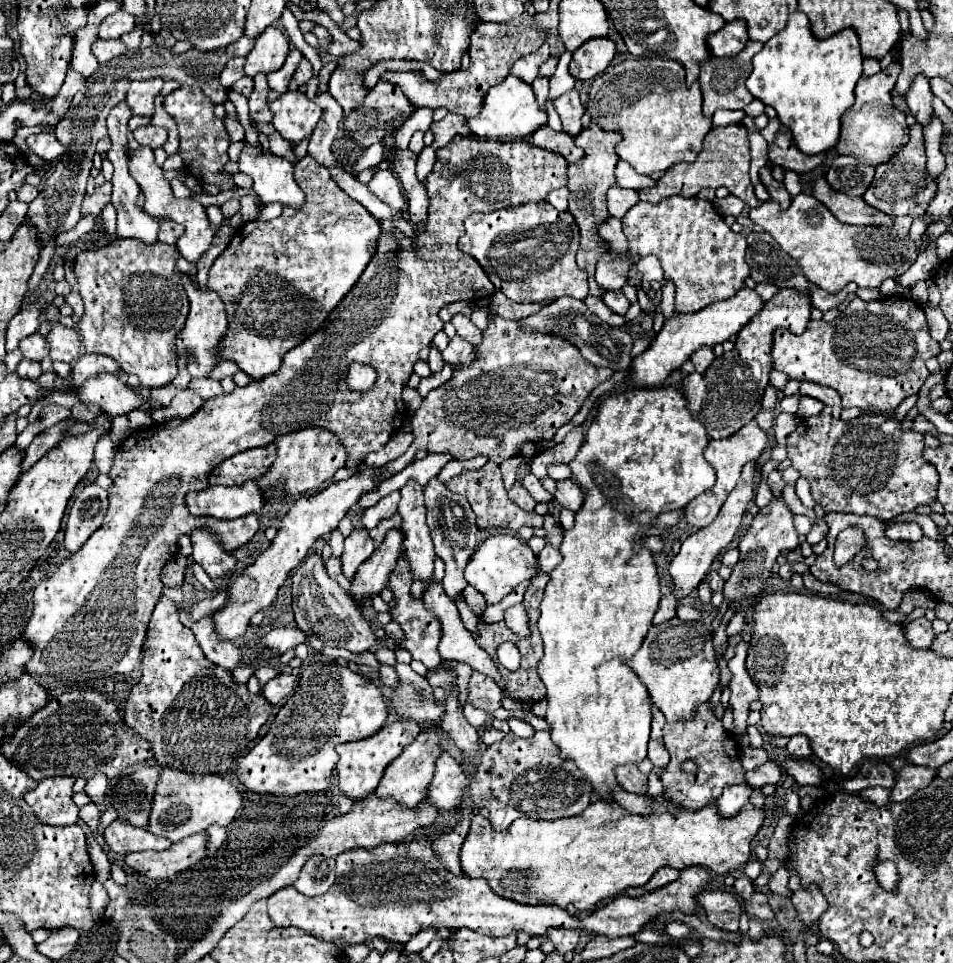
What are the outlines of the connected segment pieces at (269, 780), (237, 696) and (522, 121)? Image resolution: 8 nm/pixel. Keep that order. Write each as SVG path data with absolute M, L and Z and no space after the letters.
M311 663L303 667L293 695L279 709L269 733L239 761L237 777L255 793L297 795L329 787L337 765L337 743L359 741L385 725L389 717L385 699L367 677L337 663Z
M159 597L151 619L149 619L146 640L143 646L143 661L140 665L140 679L136 681L127 697L123 721L129 729L151 741L153 759L161 767L195 773L227 773L239 759L239 753L257 737L261 725L271 713L271 705L261 695L251 695L245 685L237 685L231 673L211 665L189 627L179 621L179 611L171 599Z
M507 75L503 83L491 87L485 97L479 113L471 119L467 119L467 127L477 137L495 137L495 139L525 139L529 137L537 127L547 123L547 115L539 109L537 99L533 95L531 85L519 81L513 75Z

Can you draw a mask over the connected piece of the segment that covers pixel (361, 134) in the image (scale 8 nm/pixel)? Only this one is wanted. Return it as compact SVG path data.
M381 79L367 95L367 101L363 101L363 105L359 105L351 115L345 117L343 121L343 127L345 127L345 135L351 137L351 143L357 145L357 147L369 147L373 143L379 143L385 135L385 131L391 129L391 123L399 117L399 115L405 115L405 117L411 117L415 113L415 107L413 103L405 97L405 93L401 91L399 85L391 83L391 81L385 81Z

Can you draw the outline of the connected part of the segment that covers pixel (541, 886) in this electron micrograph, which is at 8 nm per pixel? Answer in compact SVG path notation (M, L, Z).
M607 801L591 803L583 813L555 819L555 821L539 821L539 819L515 819L511 827L503 833L493 831L489 821L483 815L475 815L471 819L471 829L461 847L461 869L467 877L483 877L491 885L491 889L517 903L525 905L557 905L565 909L573 903L579 911L591 909L595 903L607 897L617 897L625 893L629 887L645 885L651 875L661 867L687 869L691 865L703 865L715 873L729 873L743 863L749 861L751 855L751 839L759 831L763 823L763 811L753 809L751 805L743 807L743 811L735 819L719 817L715 805L707 805L699 811L689 811L679 807L677 815L671 815L661 803L655 803L653 815L635 815L627 813L619 805L607 805Z

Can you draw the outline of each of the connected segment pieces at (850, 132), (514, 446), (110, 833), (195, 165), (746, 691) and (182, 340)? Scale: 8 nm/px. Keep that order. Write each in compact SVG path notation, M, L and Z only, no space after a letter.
M893 61L887 69L881 69L877 75L861 77L855 89L855 103L853 107L841 117L841 137L837 143L839 155L853 155L865 165L881 165L887 163L893 155L899 153L909 141L909 127L905 123L905 115L893 107L891 91L895 87L895 81L901 73L901 61Z
M495 317L493 321L489 321L489 327L483 331L483 341L475 347L475 351L479 359L471 367L457 369L445 385L433 389L423 399L421 407L413 411L413 415L409 417L409 425L415 439L399 459L391 461L391 465L385 465L379 471L379 481L407 467L419 449L427 449L429 453L449 453L457 461L485 455L489 461L503 463L505 459L519 453L523 441L551 439L559 427L575 417L589 393L613 375L611 369L599 369L587 363L581 357L579 349L565 339L521 331L515 321L507 321L503 317Z
M113 821L105 833L105 843L111 851L119 855L127 855L131 851L165 851L171 847L171 841L159 835L153 835L145 829L135 829L133 825L127 825L127 821Z
M179 87L163 99L165 111L175 119L179 129L179 155L183 159L183 167L199 181L203 193L217 195L221 191L233 191L237 185L233 183L233 175L225 171L229 163L227 149L231 139L227 135L225 123L213 115L213 101L203 95L201 89L195 87Z
M743 639L735 647L735 657L729 661L729 669L733 673L733 679L729 683L731 689L731 705L733 705L733 731L735 735L741 735L747 729L747 715L749 715L749 703L757 699L757 685L753 683L749 671L747 671L747 649L749 643Z
M183 275L183 279L185 279L183 283L185 283L189 303L191 303L191 311L187 315L183 331L177 337L175 355L177 357L187 357L187 371L191 373L191 377L207 377L213 371L213 367L221 361L221 343L223 343L225 333L229 329L227 315L225 315L225 305L215 291L197 287L185 275Z

